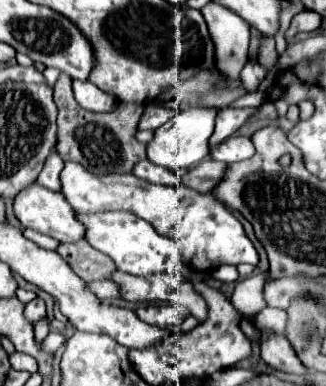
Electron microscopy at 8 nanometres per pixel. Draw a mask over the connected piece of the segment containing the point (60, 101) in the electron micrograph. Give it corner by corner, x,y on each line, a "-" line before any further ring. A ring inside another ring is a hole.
62,73
54,85
54,103
58,107
58,155
64,161
78,161
94,175
132,173
134,165
146,159
146,145
134,139
134,131
142,115
142,105
118,105
110,113
86,111
76,103
70,83
72,79

